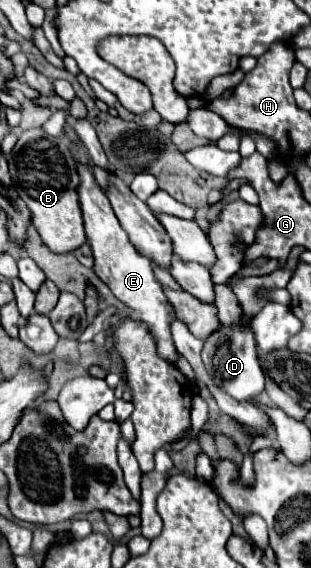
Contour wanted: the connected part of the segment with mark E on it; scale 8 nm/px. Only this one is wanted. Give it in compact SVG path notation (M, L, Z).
M77 163L77 173L79 173L77 195L79 195L79 205L83 211L87 241L91 245L93 257L95 257L95 267L93 267L95 273L103 279L103 283L109 285L109 289L113 291L113 295L117 299L121 299L127 307L131 307L133 311L139 313L137 315L139 321L147 323L149 331L157 337L157 347L159 347L157 351L161 353L161 357L167 357L167 361L175 363L177 351L171 341L171 327L169 327L171 309L169 309L167 299L163 295L161 283L157 283L151 261L147 257L141 257L137 253L137 249L133 249L133 245L129 245L129 237L125 237L125 231L121 229L121 225L111 209L111 203L105 197L105 191L95 181L93 165Z

